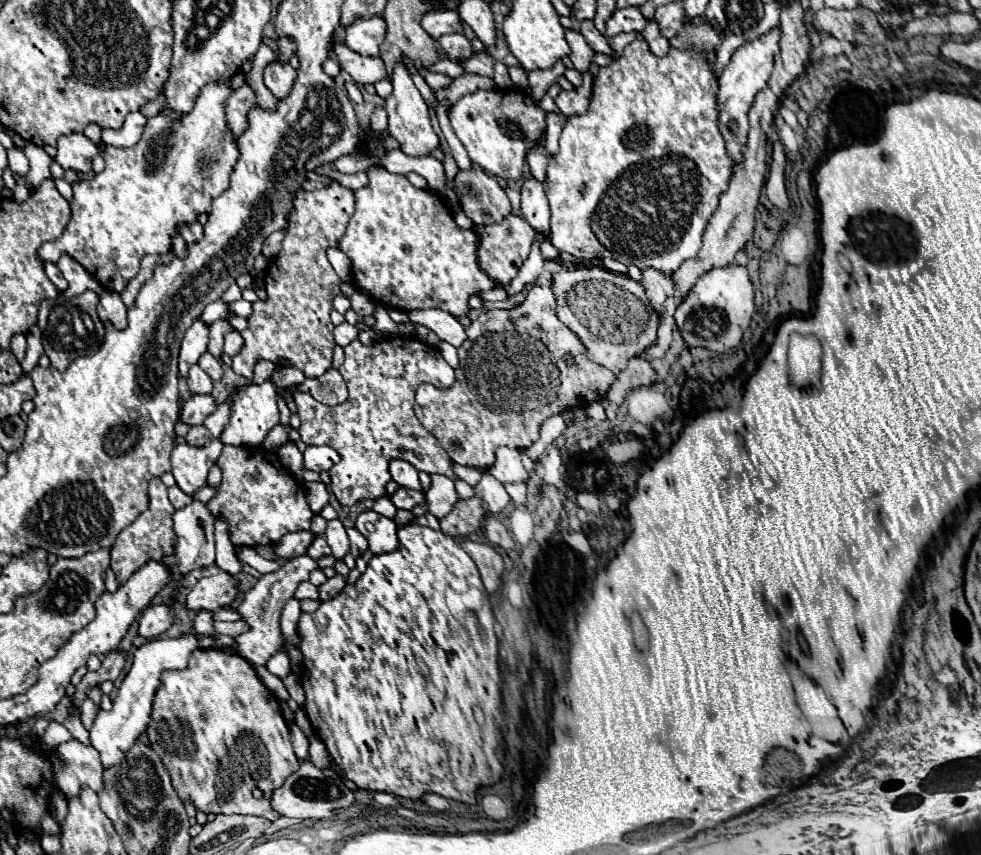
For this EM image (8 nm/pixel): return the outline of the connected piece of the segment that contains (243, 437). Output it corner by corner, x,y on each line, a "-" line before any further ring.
267,379
261,385
249,385
247,389
243,389
241,393
237,393
233,397
233,409
231,409
231,421
227,425
227,429
221,433
221,441
227,445
245,445
245,447
257,447
263,443
263,439
267,437
267,433
279,425
279,407
277,407
277,397
279,395
279,387

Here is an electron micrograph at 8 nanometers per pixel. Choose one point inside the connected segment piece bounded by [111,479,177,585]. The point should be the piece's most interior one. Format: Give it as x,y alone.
152,537

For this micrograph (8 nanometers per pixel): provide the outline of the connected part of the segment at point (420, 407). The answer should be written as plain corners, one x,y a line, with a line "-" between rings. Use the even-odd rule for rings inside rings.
533,285
525,303
515,309
491,309
473,317
467,327
467,339
459,347
459,367
455,369
455,383
447,389
435,385
421,385
417,389
415,415
421,425
431,431
439,443
447,449
451,459
459,465
477,469
489,469
495,463
495,449
505,445
511,449
527,449
539,439
539,431
545,419
575,407
587,407
603,399
617,375
603,365
585,357
587,349
555,313
555,295
551,285
-
565,355
577,355
573,363
567,363

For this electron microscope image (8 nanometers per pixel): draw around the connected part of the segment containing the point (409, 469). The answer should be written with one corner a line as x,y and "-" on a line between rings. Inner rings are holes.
393,459
391,465
389,465
389,469
391,469
393,481
395,481
399,487
421,491
421,483
419,483
419,477
417,477
417,469
415,469
411,463
401,461
401,459

